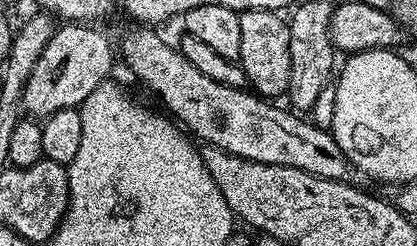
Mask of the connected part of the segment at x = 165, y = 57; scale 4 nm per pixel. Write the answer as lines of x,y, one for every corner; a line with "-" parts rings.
135,28
118,45
119,52
120,49
124,52
125,63
142,84
148,85
154,96
160,97
163,108
189,134
201,137
204,145
213,145
242,159
294,167
335,181
348,181
350,175
353,176
352,166
329,130
320,129
299,112
279,109
276,106
279,104
247,88
235,89
226,87
226,83
214,83
210,75
202,75
194,63
187,61
175,44
167,45
155,28

